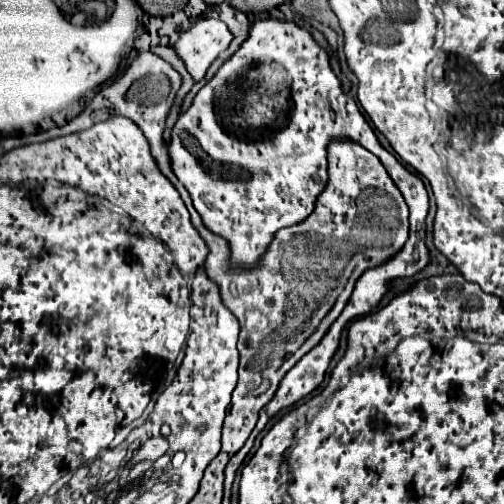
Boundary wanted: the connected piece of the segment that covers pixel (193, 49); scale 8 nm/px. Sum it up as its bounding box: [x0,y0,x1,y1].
[175,18,233,81]

